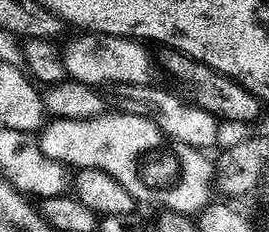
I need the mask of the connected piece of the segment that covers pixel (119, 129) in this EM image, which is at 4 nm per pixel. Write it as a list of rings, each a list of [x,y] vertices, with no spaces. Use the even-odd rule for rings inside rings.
[[[105,111],[90,119],[52,119],[39,130],[38,140],[50,159],[73,170],[106,171],[137,202],[150,201],[163,210],[195,215],[214,193],[214,165],[207,152],[171,141],[155,123],[133,113]]]

